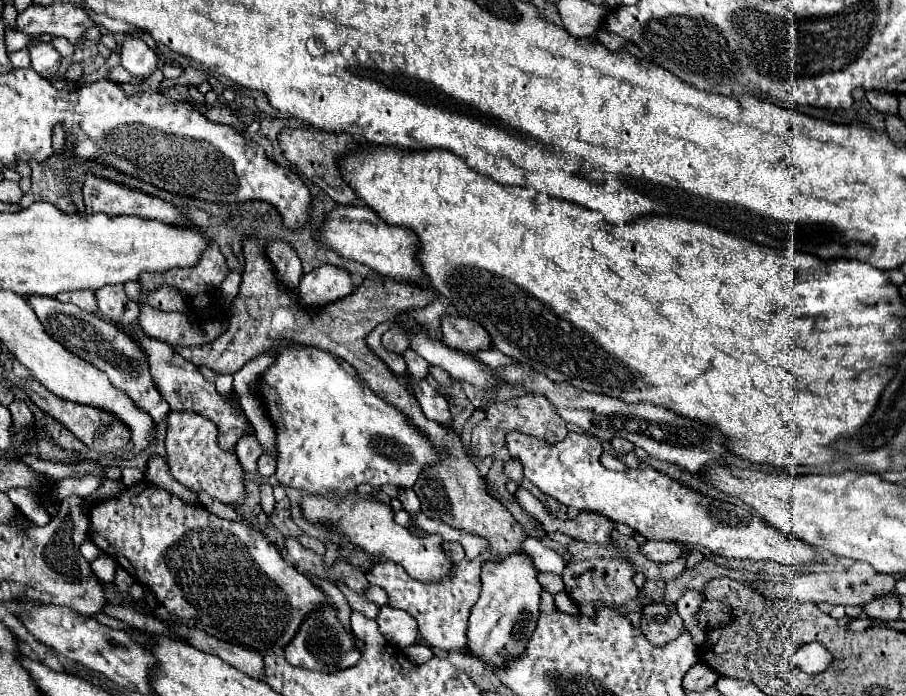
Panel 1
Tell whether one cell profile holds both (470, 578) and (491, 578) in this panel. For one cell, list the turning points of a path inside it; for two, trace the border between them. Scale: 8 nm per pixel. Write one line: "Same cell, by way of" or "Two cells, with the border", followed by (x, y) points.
Two cells, with the border (472, 655), (468, 649), (468, 621), (472, 607), (479, 599), (481, 591), (480, 575), (482, 574), (484, 561), (487, 561), (488, 557)

